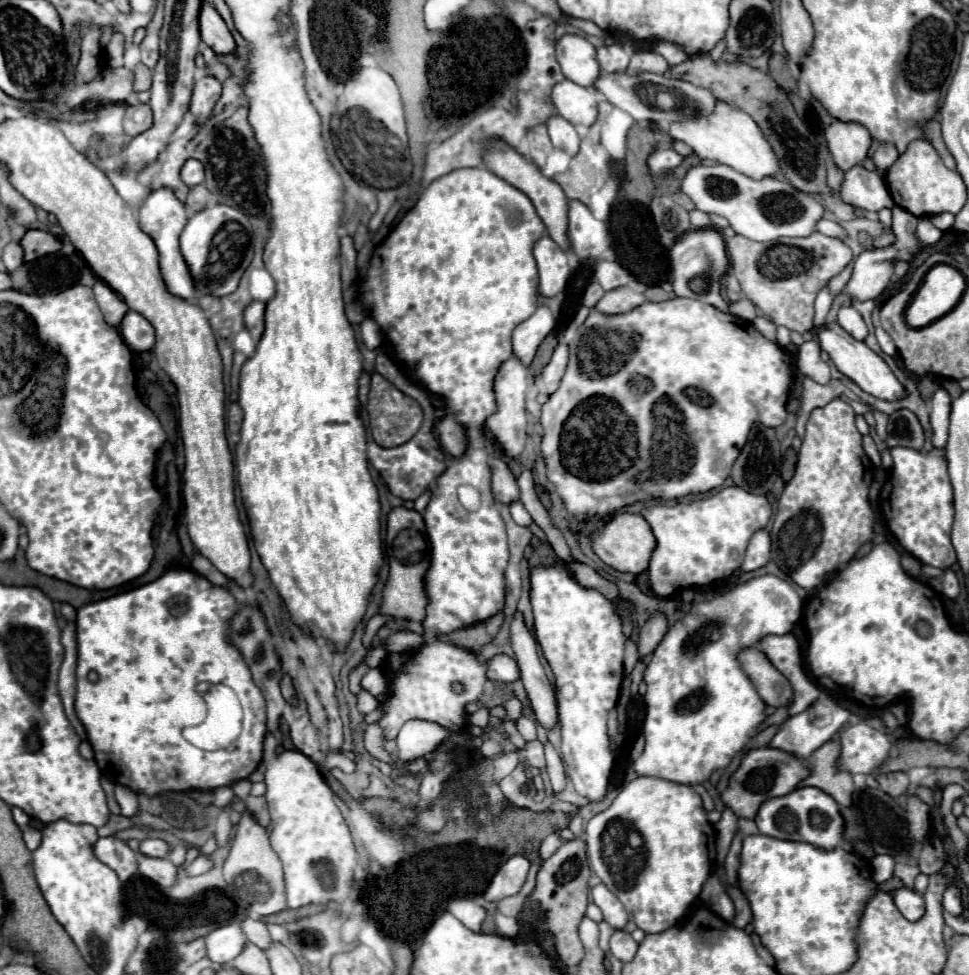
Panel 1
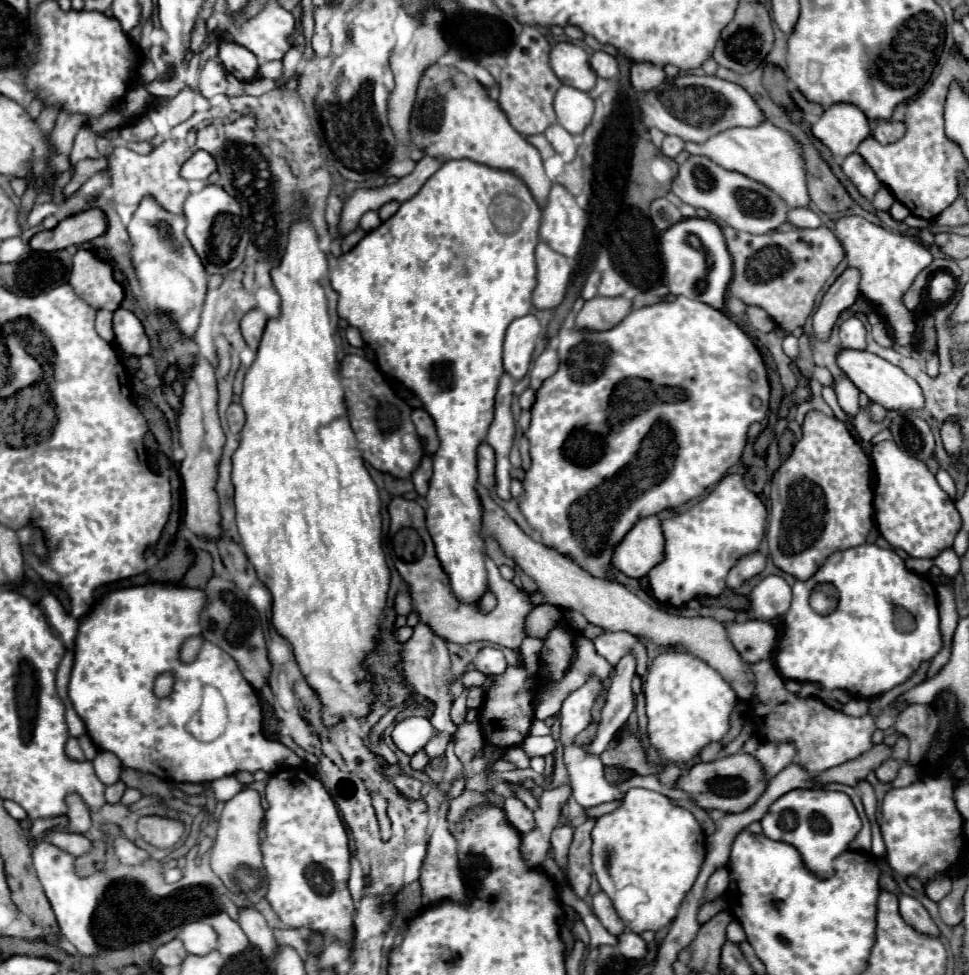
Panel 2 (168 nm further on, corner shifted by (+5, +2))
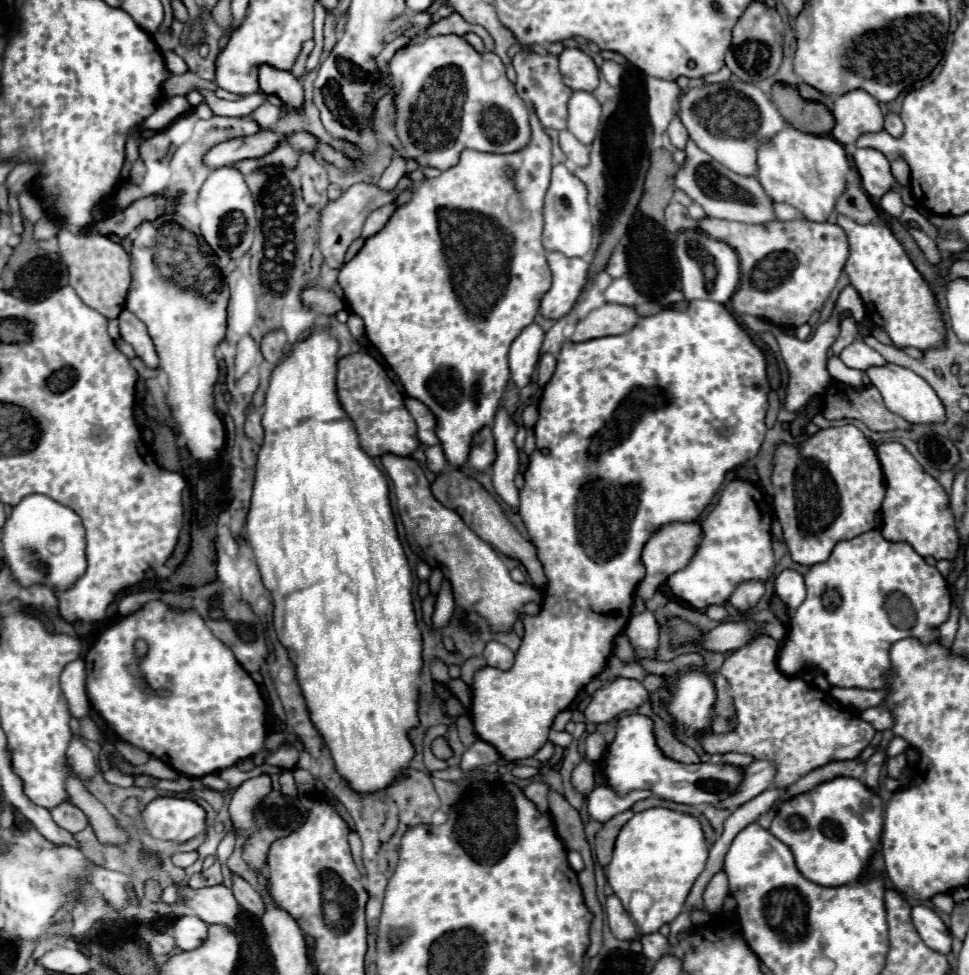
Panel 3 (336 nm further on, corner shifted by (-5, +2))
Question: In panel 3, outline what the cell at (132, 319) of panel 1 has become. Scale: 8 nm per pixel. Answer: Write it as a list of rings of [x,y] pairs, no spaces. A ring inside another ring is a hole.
[[[122,310],[120,316],[120,336],[134,348],[136,356],[148,366],[148,368],[158,368],[158,356],[152,344],[152,338],[148,336],[148,330],[144,328],[144,322],[138,320],[132,312]]]

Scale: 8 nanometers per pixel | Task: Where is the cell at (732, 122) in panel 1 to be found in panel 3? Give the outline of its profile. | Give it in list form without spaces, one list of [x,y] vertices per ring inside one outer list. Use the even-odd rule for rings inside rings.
[[[786,126],[770,142],[758,148],[758,180],[774,202],[786,202],[800,210],[806,220],[826,222],[832,214],[836,200],[846,188],[846,176],[850,162],[844,146],[830,136],[804,134],[792,126]]]

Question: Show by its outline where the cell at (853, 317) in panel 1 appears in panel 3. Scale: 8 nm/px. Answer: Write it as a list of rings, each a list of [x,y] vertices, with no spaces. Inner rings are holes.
[[[856,340],[848,348],[844,348],[840,358],[846,366],[856,368],[856,370],[868,370],[872,366],[884,366],[886,364],[886,360],[876,350],[866,346],[862,340]]]

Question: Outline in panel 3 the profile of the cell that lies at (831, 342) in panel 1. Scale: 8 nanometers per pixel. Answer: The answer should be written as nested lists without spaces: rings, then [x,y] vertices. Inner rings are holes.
[[[886,364],[880,368],[870,368],[870,370],[866,370],[866,374],[868,374],[870,382],[882,394],[884,404],[890,412],[902,416],[910,424],[944,424],[946,412],[944,412],[942,400],[938,398],[934,388],[924,378],[914,374],[912,370],[896,366],[896,364]]]

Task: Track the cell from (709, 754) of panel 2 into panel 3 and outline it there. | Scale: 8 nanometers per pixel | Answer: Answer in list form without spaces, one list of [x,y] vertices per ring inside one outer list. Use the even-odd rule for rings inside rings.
[[[760,634],[752,640],[752,644],[746,644],[726,656],[720,674],[714,674],[718,700],[712,730],[702,732],[700,744],[708,754],[738,752],[748,754],[754,760],[772,762],[776,768],[772,786],[784,790],[800,776],[828,762],[854,760],[870,744],[876,730],[860,716],[848,714],[848,708],[834,700],[828,692],[806,684],[800,676],[780,672],[778,654],[780,642]]]

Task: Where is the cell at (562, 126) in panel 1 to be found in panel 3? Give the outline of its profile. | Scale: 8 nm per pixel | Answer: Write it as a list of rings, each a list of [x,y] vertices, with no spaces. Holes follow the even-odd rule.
[[[568,130],[560,132],[560,148],[564,150],[566,158],[572,160],[576,166],[586,166],[588,160],[588,152],[590,148],[586,144],[582,144],[580,140],[576,140],[576,136],[572,136]]]

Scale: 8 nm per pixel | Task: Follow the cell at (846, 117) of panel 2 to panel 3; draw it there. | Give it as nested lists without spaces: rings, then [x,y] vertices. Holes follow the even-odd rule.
[[[864,90],[838,96],[832,114],[836,118],[832,136],[840,144],[854,144],[864,132],[880,132],[884,128],[884,114],[878,100]]]

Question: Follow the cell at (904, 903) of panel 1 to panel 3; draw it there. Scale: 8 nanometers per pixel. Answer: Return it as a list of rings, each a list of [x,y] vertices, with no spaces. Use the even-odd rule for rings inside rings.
[[[922,904],[914,906],[912,908],[912,922],[914,922],[914,928],[918,930],[920,938],[924,940],[924,944],[928,948],[932,948],[940,954],[950,952],[952,936],[934,910],[930,910],[928,906],[922,906]]]

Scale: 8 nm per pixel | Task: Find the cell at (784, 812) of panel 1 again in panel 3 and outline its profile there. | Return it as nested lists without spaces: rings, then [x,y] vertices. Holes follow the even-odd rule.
[[[838,776],[812,792],[786,800],[772,820],[770,832],[792,850],[798,872],[810,882],[820,886],[852,884],[870,866],[880,842],[882,798],[862,780]]]

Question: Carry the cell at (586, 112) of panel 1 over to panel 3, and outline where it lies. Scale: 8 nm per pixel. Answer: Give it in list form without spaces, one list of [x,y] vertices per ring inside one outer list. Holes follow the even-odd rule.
[[[574,92],[568,102],[568,130],[582,142],[592,144],[600,126],[600,102],[590,92]]]

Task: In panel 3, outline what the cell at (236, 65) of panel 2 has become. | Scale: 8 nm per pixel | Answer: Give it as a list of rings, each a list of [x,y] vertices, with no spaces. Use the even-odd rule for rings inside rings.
[[[260,66],[258,70],[260,90],[266,94],[276,94],[288,108],[300,110],[304,104],[304,92],[302,84],[284,70],[276,70],[270,66]]]

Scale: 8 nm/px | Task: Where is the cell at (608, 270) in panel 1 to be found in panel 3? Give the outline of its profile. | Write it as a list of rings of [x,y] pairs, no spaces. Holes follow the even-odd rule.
[[[616,278],[606,290],[604,290],[604,298],[610,304],[624,304],[624,306],[634,306],[638,292],[634,288],[634,284],[628,278]]]

